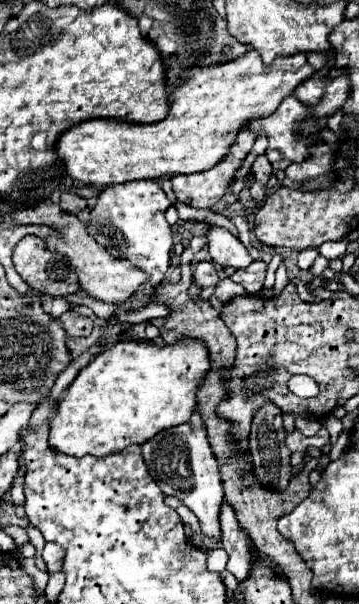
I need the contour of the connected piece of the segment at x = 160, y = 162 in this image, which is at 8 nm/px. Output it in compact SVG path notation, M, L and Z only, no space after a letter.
M251 50L233 62L197 68L197 74L185 78L185 82L177 86L175 92L169 94L169 114L165 120L155 124L87 120L73 126L71 132L61 134L61 140L57 142L57 154L63 156L67 174L73 180L79 180L83 184L95 184L99 188L107 184L123 184L141 178L161 178L165 174L175 176L175 174L195 174L195 172L211 170L229 154L241 128L245 128L251 120L271 116L277 110L277 106L283 102L283 98L291 96L301 82L309 80L313 74L323 70L327 60L329 54L325 52L309 52L309 54L277 58L273 64L267 66L263 64L261 56L257 56L257 52Z

